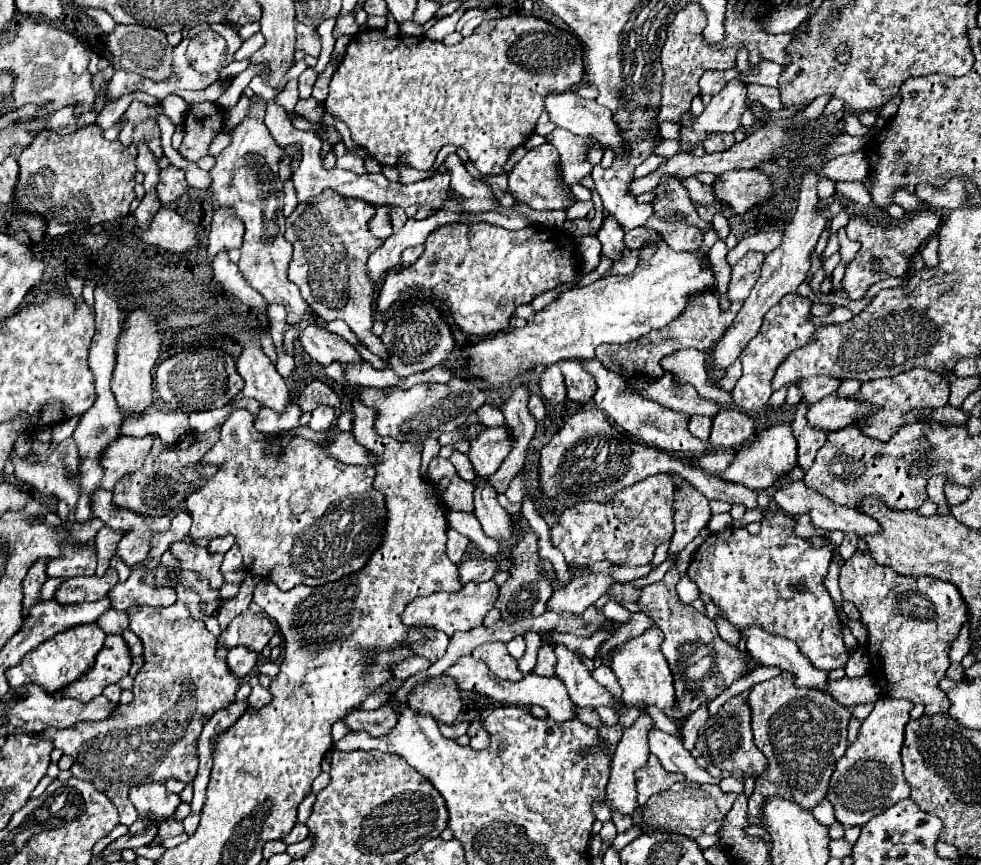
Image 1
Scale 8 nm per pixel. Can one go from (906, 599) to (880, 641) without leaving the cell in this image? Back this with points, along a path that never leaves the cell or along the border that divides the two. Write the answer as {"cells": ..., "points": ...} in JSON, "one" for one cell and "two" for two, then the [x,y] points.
{"cells":"one","points":[[874,630]]}

